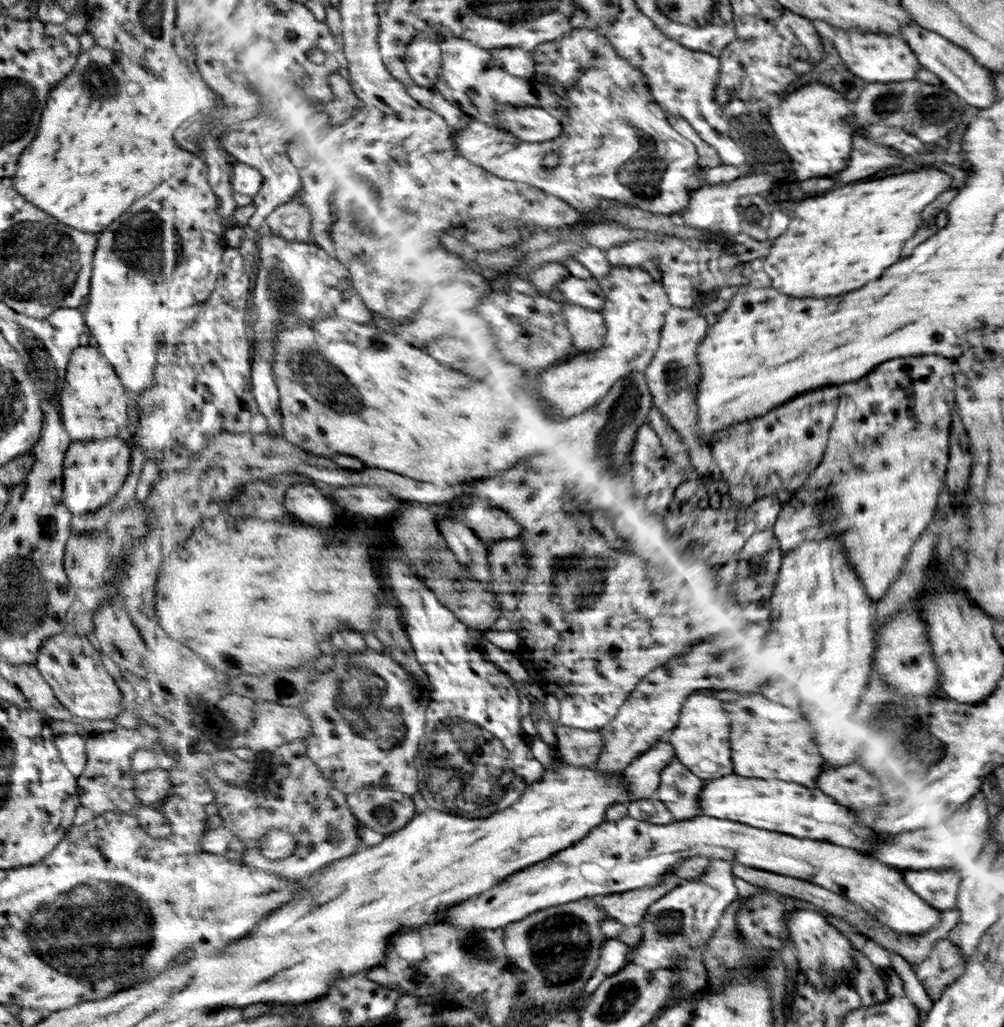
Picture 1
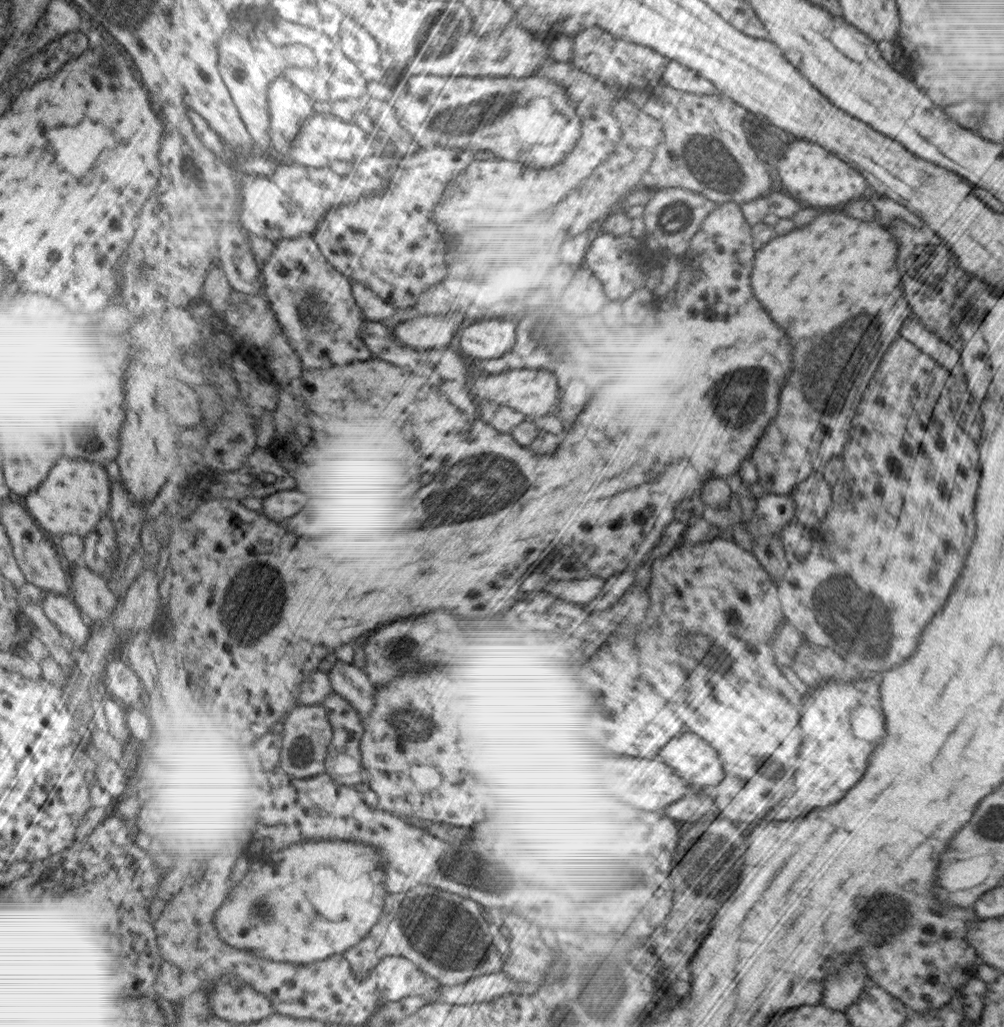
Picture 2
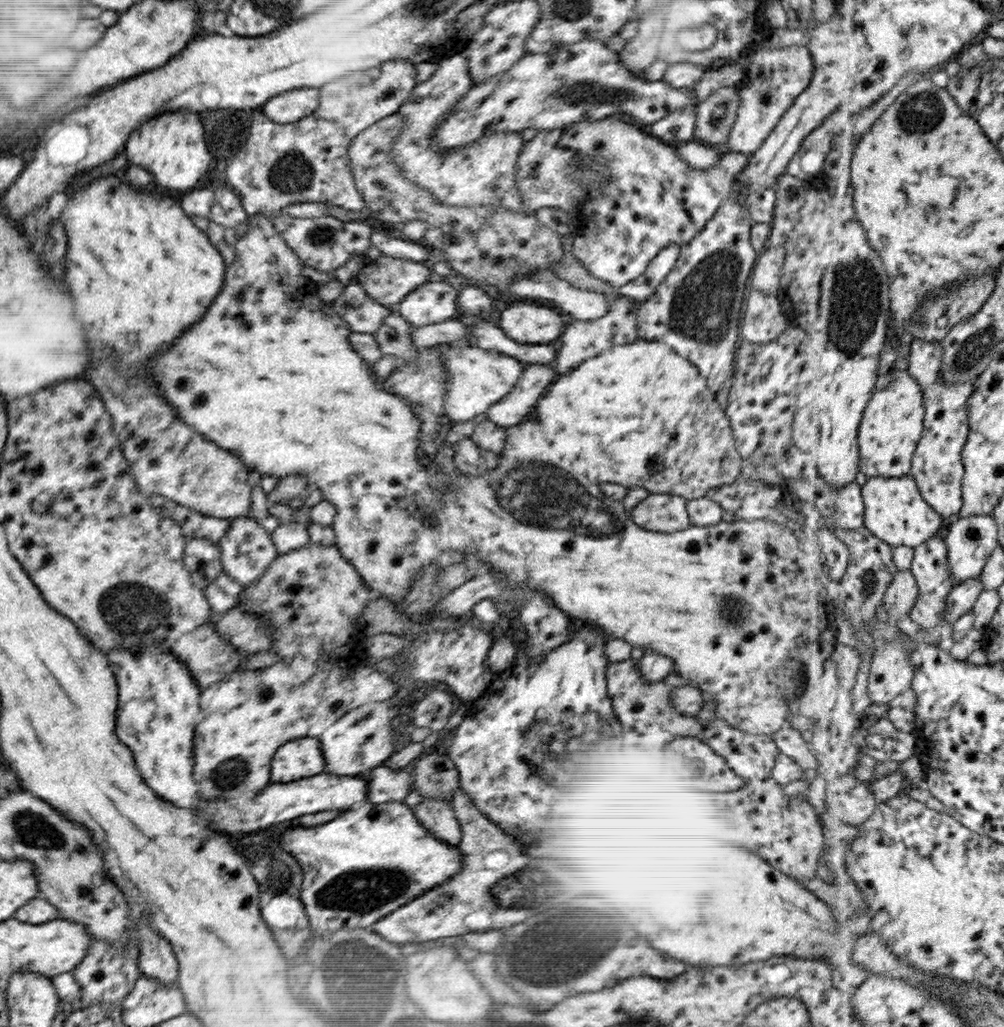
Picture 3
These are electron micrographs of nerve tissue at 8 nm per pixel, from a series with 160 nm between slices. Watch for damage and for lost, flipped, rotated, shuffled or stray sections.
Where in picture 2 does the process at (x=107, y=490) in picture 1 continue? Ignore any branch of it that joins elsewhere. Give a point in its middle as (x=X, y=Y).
(x=72, y=499)

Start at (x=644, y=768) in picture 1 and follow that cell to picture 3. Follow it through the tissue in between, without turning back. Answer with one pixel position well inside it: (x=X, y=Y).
(x=384, y=786)

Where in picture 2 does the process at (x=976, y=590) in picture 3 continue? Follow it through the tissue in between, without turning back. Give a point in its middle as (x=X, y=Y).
(x=61, y=611)

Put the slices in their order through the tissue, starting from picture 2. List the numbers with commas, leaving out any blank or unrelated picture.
2, 3, 1

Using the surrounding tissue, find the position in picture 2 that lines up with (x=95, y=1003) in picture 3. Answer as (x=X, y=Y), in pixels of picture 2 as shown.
(x=929, y=990)

